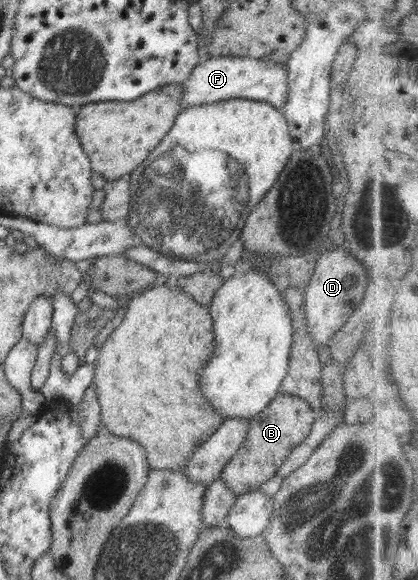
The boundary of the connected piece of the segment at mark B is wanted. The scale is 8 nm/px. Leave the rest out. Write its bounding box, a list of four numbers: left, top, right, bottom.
[222,392,317,495]

